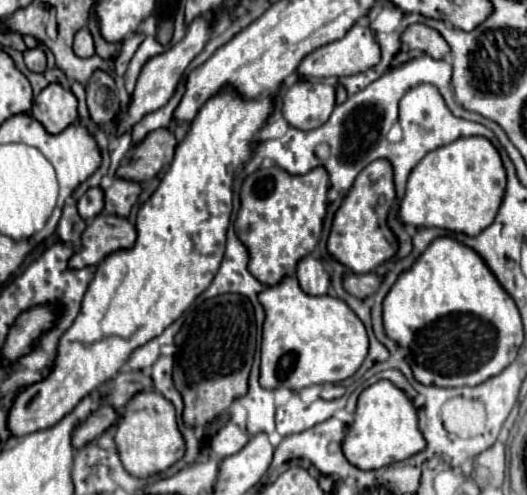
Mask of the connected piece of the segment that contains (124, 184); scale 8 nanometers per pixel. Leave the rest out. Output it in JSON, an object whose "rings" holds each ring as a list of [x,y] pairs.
{"rings":[[[115,179],[109,189],[105,189],[105,211],[111,215],[127,217],[133,203],[141,193],[141,185],[125,179]]]}

